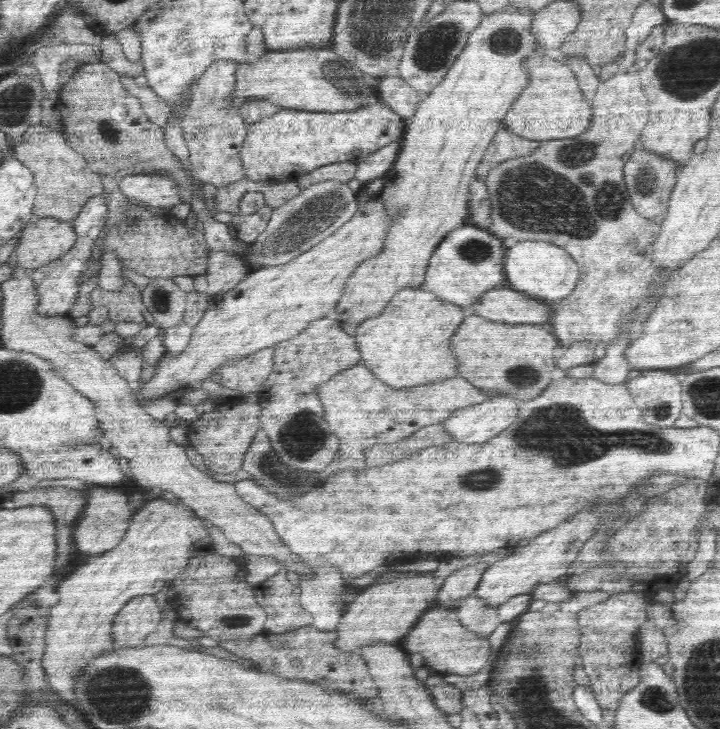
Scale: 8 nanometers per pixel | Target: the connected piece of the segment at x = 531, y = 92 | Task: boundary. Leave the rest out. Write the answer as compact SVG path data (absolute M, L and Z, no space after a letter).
M532 56L524 60L524 68L530 84L520 92L520 98L516 98L516 104L504 116L504 127L522 138L536 141L567 139L582 134L590 126L592 107L590 100L583 97L576 75L564 59L558 58L556 62L548 56Z

